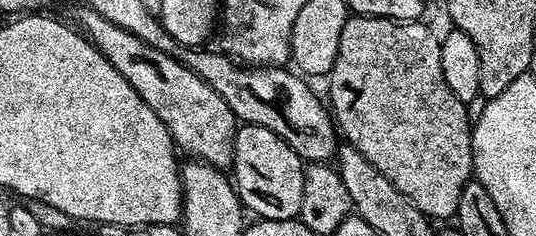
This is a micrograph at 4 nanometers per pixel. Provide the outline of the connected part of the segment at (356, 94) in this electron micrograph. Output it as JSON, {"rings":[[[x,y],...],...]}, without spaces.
{"rings":[[[358,16],[348,17],[345,28],[341,28],[341,44],[337,48],[337,60],[333,64],[329,81],[331,81],[331,102],[329,101],[329,110],[333,115],[333,121],[337,127],[338,133],[345,137],[346,145],[357,148],[357,152],[361,152],[361,156],[365,156],[365,160],[369,160],[369,164],[377,172],[381,172],[381,176],[385,176],[385,180],[389,180],[389,184],[393,184],[393,188],[397,188],[397,192],[401,192],[406,196],[407,201],[426,214],[432,220],[438,218],[455,218],[457,212],[457,204],[461,200],[461,192],[465,188],[467,182],[472,181],[475,165],[473,164],[473,148],[471,147],[471,128],[473,125],[472,115],[467,115],[469,110],[468,103],[457,100],[457,96],[453,96],[453,92],[449,92],[449,84],[445,84],[445,76],[441,76],[441,48],[439,47],[440,39],[431,35],[431,30],[427,26],[423,26],[422,21],[417,22],[394,22],[388,18],[360,18]]]}

